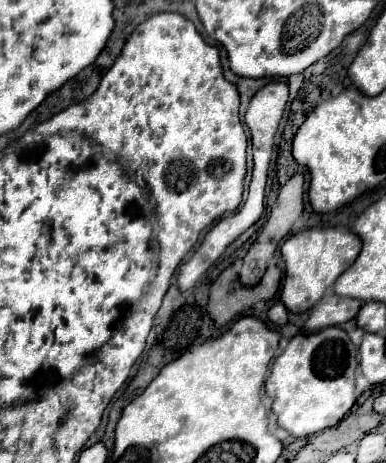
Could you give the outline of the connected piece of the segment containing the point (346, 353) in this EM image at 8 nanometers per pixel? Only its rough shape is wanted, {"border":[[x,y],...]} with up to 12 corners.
{"border":[[339,326],[297,334],[265,384],[305,438],[357,402],[357,348]]}

